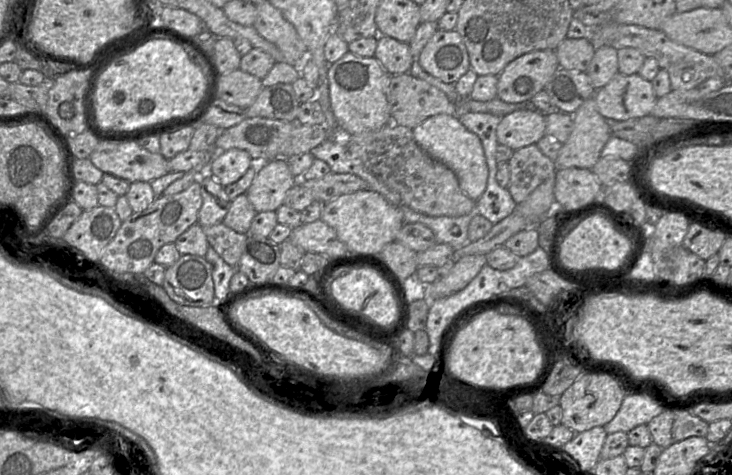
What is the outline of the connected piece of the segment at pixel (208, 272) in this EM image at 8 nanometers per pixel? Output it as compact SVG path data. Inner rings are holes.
M180 255L174 264L165 268L162 286L181 305L200 307L214 302L212 266L204 256Z

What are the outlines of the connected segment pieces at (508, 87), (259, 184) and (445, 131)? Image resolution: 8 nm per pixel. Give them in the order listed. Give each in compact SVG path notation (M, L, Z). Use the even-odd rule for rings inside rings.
M537 50L510 62L498 76L497 96L507 103L530 103L558 69L553 50Z
M276 158L269 162L256 164L258 164L258 170L245 194L256 212L276 211L284 204L287 191L293 187L299 179L295 178L291 173L286 158Z
M456 115L431 116L413 129L413 136L420 148L435 160L454 171L460 189L473 201L477 201L487 186L488 166L478 135L469 131Z

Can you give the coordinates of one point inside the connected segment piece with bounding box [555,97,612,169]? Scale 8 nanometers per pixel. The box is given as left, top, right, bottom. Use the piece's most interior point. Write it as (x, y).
(591, 132)

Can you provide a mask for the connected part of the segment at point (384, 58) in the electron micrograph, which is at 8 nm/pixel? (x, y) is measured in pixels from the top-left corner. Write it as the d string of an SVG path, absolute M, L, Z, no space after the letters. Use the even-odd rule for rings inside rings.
M378 35L374 57L391 76L410 73L415 60L409 43L385 35Z

